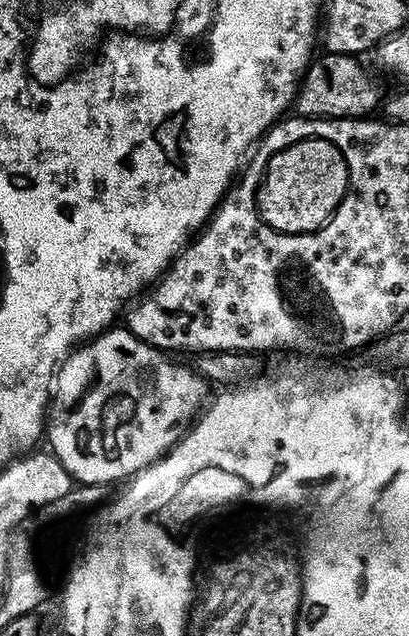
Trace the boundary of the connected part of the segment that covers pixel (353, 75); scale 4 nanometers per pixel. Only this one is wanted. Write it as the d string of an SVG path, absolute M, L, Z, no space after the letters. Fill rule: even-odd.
M328 53L314 58L299 84L299 94L295 99L296 114L311 119L359 119L378 110L383 94L375 84L369 80L369 71L361 64L362 60L355 55L331 55Z

